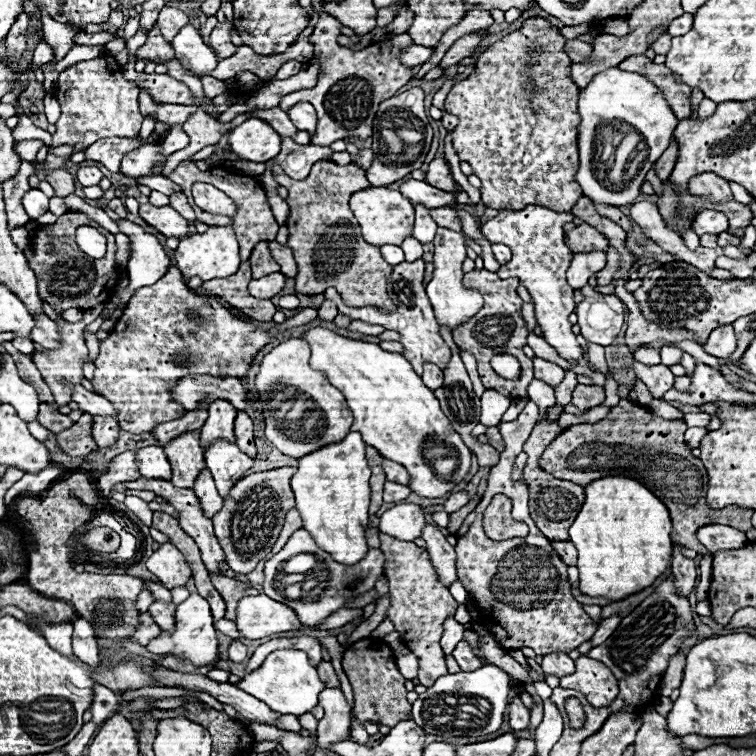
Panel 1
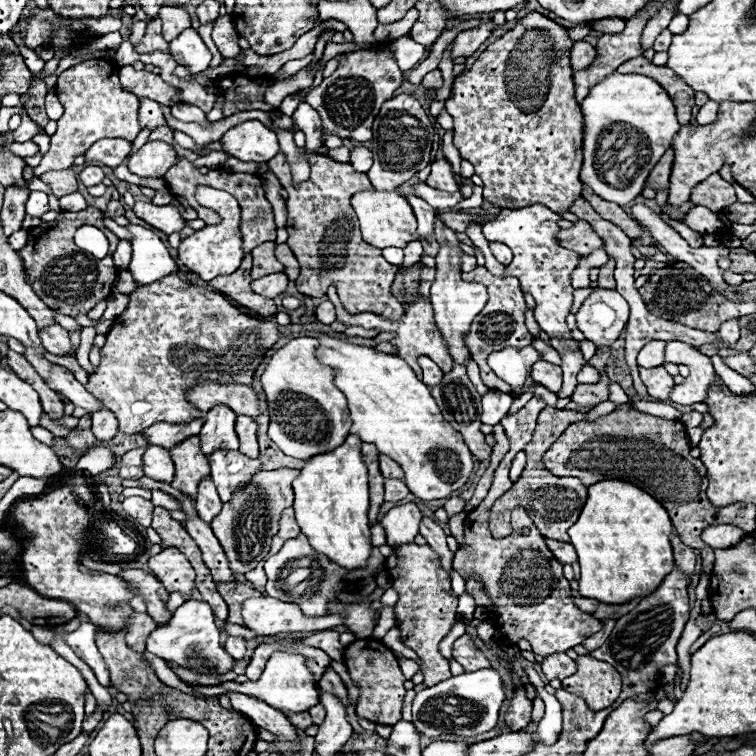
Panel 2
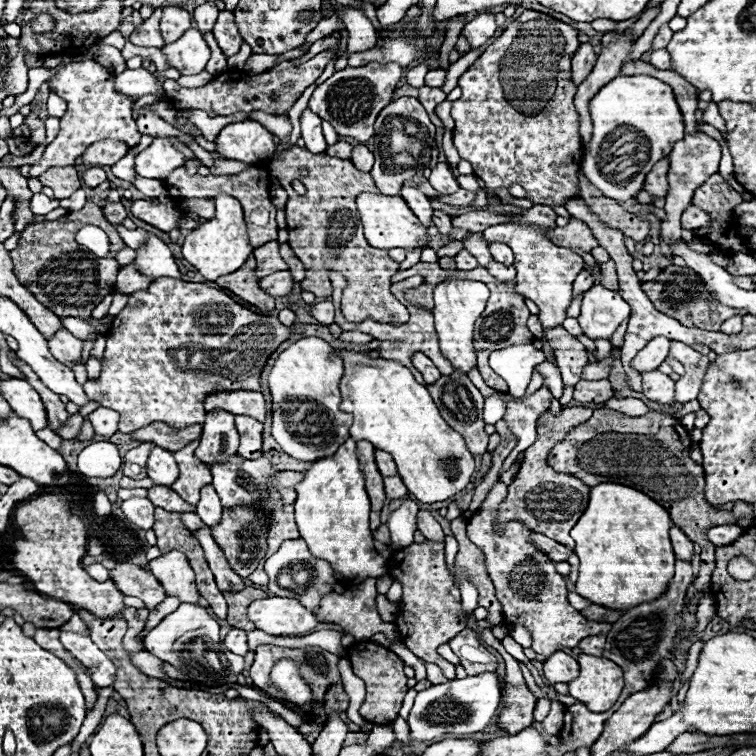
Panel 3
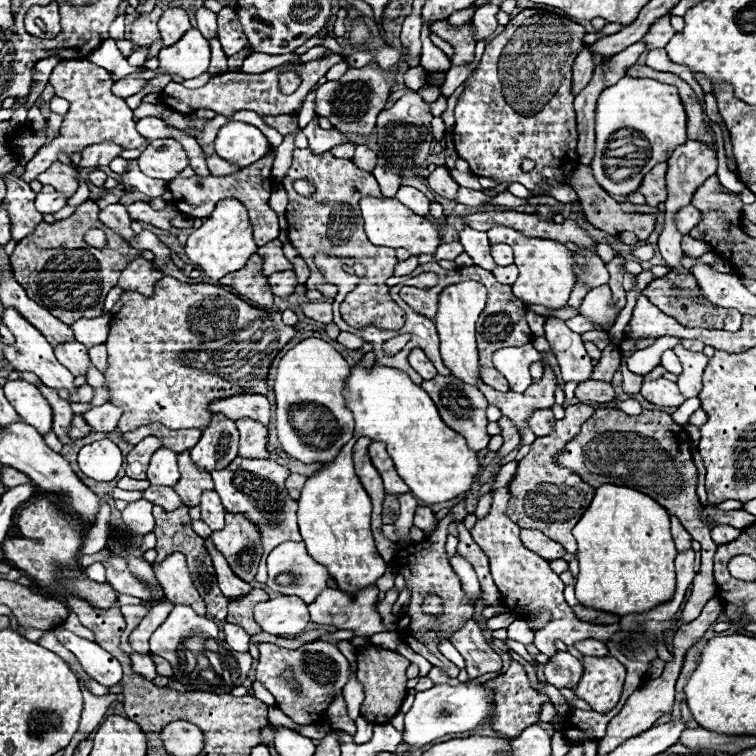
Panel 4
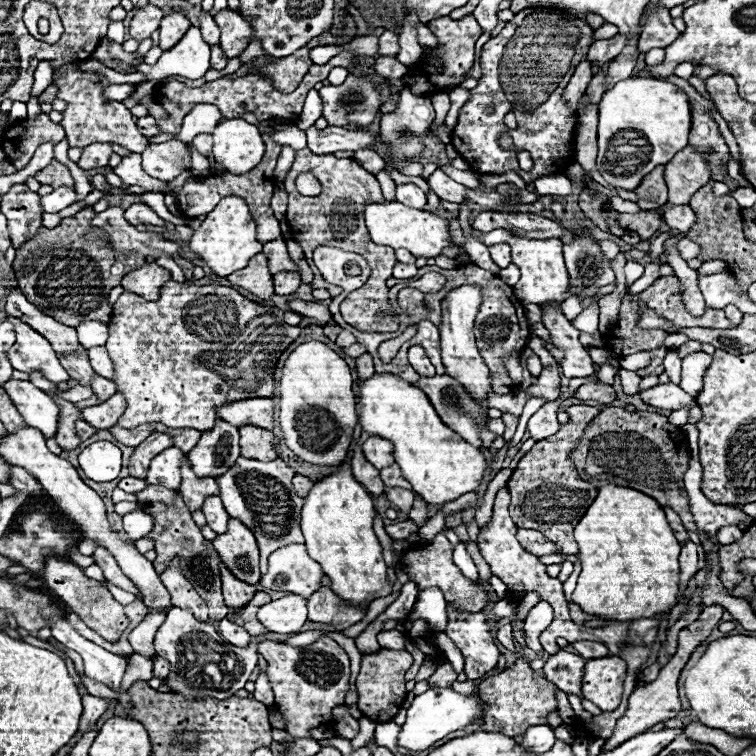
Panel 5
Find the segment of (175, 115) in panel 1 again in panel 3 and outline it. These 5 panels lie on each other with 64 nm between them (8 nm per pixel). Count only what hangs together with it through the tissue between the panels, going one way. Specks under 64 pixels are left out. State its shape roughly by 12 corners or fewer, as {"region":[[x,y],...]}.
{"region":[[196,108],[178,110],[180,118],[196,124],[203,137],[216,140],[227,124],[251,120],[250,114],[210,118]]}

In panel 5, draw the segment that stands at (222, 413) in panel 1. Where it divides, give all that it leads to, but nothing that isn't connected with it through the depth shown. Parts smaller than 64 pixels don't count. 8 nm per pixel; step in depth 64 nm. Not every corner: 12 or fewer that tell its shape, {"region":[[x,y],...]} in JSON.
{"region":[[218,418],[188,460],[220,476],[240,456],[238,428]]}

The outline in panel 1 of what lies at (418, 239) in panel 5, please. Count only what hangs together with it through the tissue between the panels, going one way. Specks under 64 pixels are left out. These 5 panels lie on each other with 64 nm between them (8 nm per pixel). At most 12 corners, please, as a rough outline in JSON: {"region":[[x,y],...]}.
{"region":[[370,186],[350,198],[364,240],[400,246],[414,206],[398,190]]}

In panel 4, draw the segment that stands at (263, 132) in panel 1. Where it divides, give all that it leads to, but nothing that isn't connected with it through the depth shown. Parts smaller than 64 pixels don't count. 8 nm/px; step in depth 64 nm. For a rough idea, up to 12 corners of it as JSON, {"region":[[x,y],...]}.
{"region":[[228,122],[214,148],[246,168],[268,154],[270,142],[252,124]]}

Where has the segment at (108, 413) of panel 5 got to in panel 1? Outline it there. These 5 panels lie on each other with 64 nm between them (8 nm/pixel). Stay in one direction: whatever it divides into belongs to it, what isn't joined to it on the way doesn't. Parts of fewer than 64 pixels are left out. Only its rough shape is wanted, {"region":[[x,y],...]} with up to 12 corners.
{"region":[[96,416],[92,434],[100,448],[116,444],[120,426]]}

